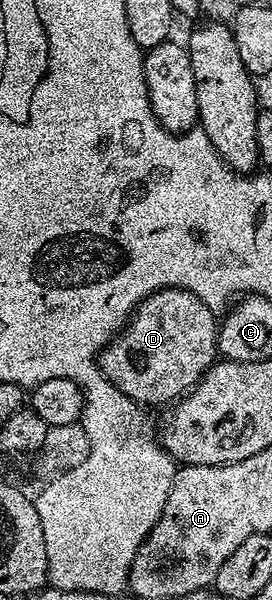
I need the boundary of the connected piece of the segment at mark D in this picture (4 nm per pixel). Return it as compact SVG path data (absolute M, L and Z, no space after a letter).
M163 288L137 307L128 323L98 354L100 373L141 406L171 405L191 392L216 363L218 316L184 288Z

